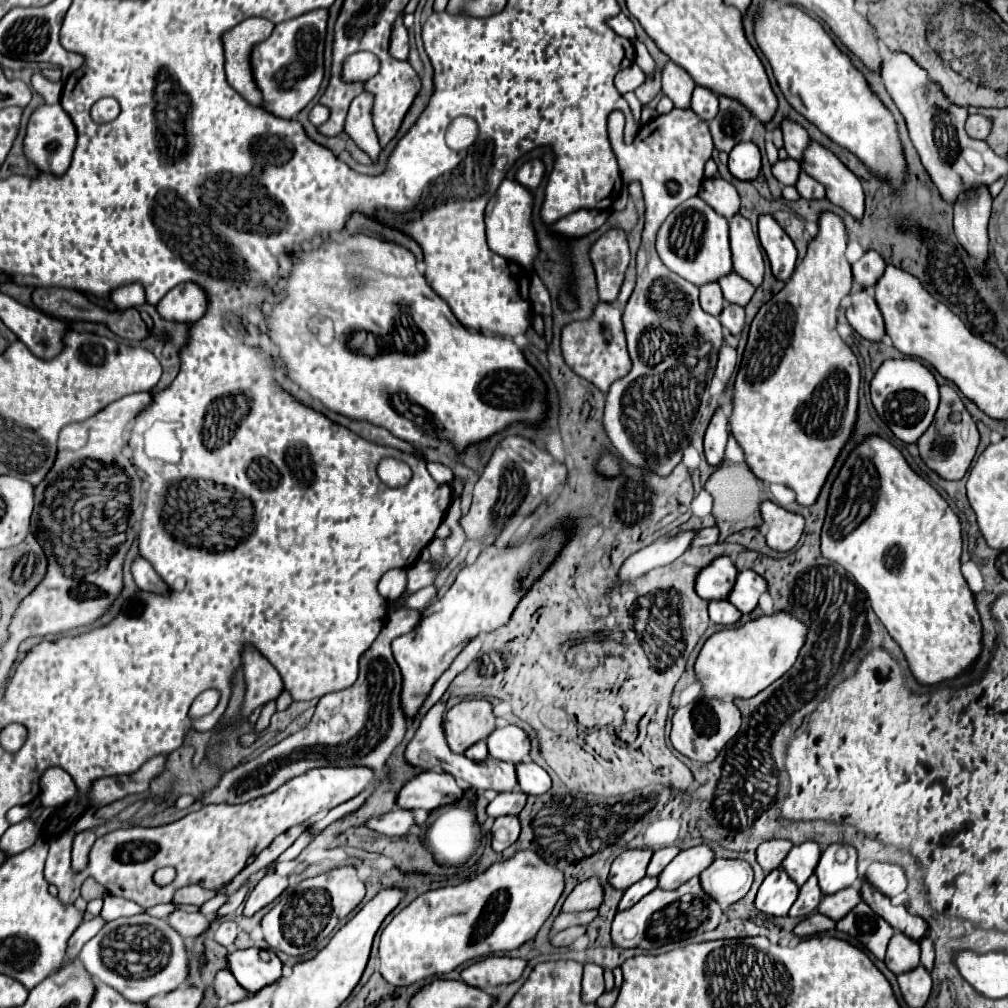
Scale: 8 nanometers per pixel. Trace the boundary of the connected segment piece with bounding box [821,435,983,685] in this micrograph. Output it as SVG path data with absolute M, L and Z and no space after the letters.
M871 435L869 439L865 439L855 451L851 451L851 455L847 457L845 465L841 467L833 487L831 487L831 495L829 495L829 507L827 507L827 519L823 525L823 533L821 533L821 553L829 559L835 561L839 565L843 565L853 577L855 581L867 591L869 603L875 611L875 615L879 617L879 621L885 625L887 633L893 637L893 641L901 647L909 669L913 673L913 677L917 679L917 683L921 685L937 685L949 679L957 679L963 673L971 671L977 657L983 651L983 629L981 629L981 619L979 619L979 611L975 607L975 597L965 581L965 577L961 575L961 523L957 519L957 515L953 513L953 509L947 505L947 501L925 481L921 479L903 459L903 455L899 453L899 449L895 449L889 441Z

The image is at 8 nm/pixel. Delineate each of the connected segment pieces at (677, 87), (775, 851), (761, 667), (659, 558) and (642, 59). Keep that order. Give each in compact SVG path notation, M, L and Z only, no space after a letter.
M673 61L667 63L663 69L663 95L667 95L675 109L689 109L691 107L691 95L695 89L695 81L687 75L685 69L675 65Z
M769 839L757 847L757 863L763 867L765 873L779 867L789 853L793 843L789 839Z
M775 611L773 615L761 615L745 625L721 629L713 633L695 663L697 681L701 685L701 697L753 697L773 681L783 677L807 639L807 623L791 615L789 611Z
M681 531L675 537L665 537L655 541L653 545L637 551L635 555L631 555L621 571L619 571L619 579L621 581L633 581L641 575L645 575L647 571L661 567L661 565L669 565L673 563L679 555L683 555L689 549L689 543L693 541L697 531Z
M635 41L635 63L637 63L647 75L651 75L651 71L655 69L655 61L651 59L647 47L645 47L641 41Z

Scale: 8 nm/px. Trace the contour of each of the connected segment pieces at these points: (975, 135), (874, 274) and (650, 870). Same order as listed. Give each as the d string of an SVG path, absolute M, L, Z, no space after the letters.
M969 115L965 131L971 139L987 139L987 135L991 133L991 123L981 115Z
M867 251L855 265L853 265L853 279L861 289L871 289L877 285L885 271L885 261L875 251Z
M675 845L655 851L655 855L653 855L653 859L651 859L649 867L647 867L647 875L655 875L655 877L657 877L657 875L673 861L673 857L675 857L679 851L681 851L681 849L675 847Z

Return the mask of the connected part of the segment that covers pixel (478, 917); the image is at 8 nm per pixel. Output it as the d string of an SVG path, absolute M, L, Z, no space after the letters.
M523 849L505 861L493 863L487 871L479 873L471 881L459 883L455 887L439 887L427 891L409 903L399 915L395 915L393 921L383 929L379 943L379 973L391 985L411 985L433 975L445 975L469 959L517 949L537 935L537 931L551 915L555 903L559 901L563 889L563 871L545 863L533 849Z

